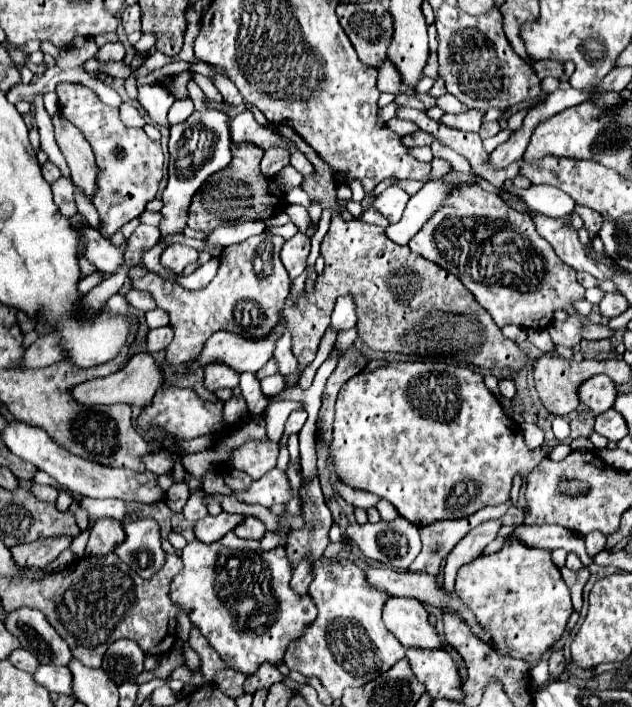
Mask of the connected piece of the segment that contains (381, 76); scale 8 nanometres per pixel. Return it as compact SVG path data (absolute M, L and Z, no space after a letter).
M384 59L382 65L378 67L378 91L382 93L392 93L392 95L414 95L412 87L408 89L402 83L402 77L398 73L398 69L394 67L394 63L390 59Z

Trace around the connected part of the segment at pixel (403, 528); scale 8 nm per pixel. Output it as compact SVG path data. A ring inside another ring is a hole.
M396 517L394 521L348 525L346 535L360 545L360 551L368 559L380 561L380 563L392 563L392 567L396 571L406 571L408 565L416 559L416 555L420 553L420 547L422 547L420 535L418 535L418 527L414 523L410 523L408 519L404 519L404 517Z

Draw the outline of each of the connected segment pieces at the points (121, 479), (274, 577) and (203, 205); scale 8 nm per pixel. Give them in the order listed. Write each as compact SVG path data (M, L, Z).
M8 423L2 433L2 441L8 445L8 449L14 455L22 457L24 461L30 461L40 471L46 471L48 475L52 475L60 485L84 497L94 497L94 499L112 497L112 499L128 501L128 503L136 501L142 505L154 505L164 499L164 491L158 487L156 473L152 471L136 473L130 469L114 469L114 467L96 465L94 461L84 461L82 457L76 457L68 453L66 449L60 449L60 445L56 445L42 429L32 429L30 425L24 425L24 423Z
M234 533L224 535L216 543L190 541L182 549L184 569L170 583L170 599L180 605L182 611L190 617L192 625L208 639L212 649L220 653L220 659L228 663L230 669L248 675L254 675L260 665L270 663L278 667L284 661L284 653L290 643L298 641L304 635L304 629L316 621L318 609L312 603L310 595L300 595L290 587L292 563L286 557L284 547L272 551L262 551L260 541L244 541Z
M254 143L232 145L230 165L208 177L206 183L192 197L192 205L188 209L188 227L194 231L212 231L218 225L236 225L236 221L220 221L216 217L220 213L252 213L252 221L264 221L282 211L286 197L274 179L260 173L262 155L264 149L256 147Z

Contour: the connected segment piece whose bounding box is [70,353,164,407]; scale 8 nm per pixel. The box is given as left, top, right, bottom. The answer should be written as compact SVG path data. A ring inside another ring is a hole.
M138 353L130 359L130 363L126 365L126 369L102 377L102 379L92 379L92 381L84 381L80 385L76 385L70 393L74 397L74 401L78 401L80 405L112 405L112 403L128 403L128 405L138 405L144 407L148 405L148 401L152 399L152 393L156 393L156 389L164 383L164 373L160 369L160 365L154 363L154 359L148 353Z

